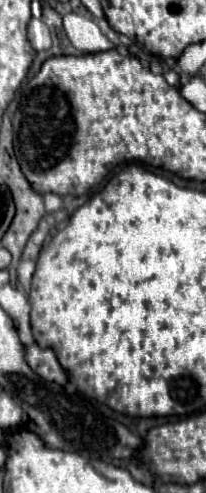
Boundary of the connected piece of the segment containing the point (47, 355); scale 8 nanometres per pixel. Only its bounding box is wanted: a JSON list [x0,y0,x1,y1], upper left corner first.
[27,343,67,385]

